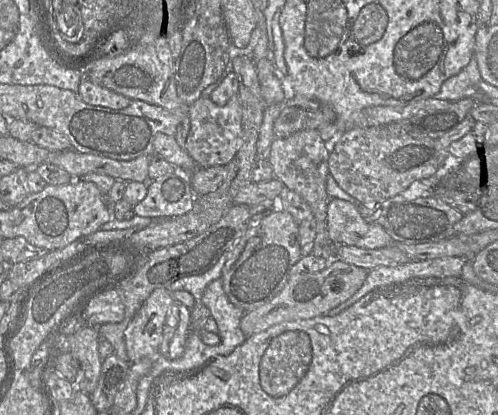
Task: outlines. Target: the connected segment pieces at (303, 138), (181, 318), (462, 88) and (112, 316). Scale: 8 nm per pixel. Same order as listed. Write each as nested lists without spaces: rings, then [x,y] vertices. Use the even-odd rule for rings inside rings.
[[[303,130],[284,139],[274,139],[271,144],[268,161],[284,186],[298,193],[310,206],[316,221],[316,237],[312,254],[326,259],[335,258],[336,246],[331,241],[327,230],[327,208],[330,198],[326,191],[329,174],[328,160],[330,145],[320,136],[318,130]]]
[[[174,301],[167,313],[159,353],[170,360],[180,358],[191,331],[191,310],[179,301]]]
[[[474,52],[468,65],[458,74],[445,80],[439,92],[433,98],[457,101],[462,98],[474,97],[481,80],[482,76]]]
[[[116,289],[106,291],[93,298],[84,317],[90,326],[100,326],[107,323],[119,323],[124,318],[125,307]]]

